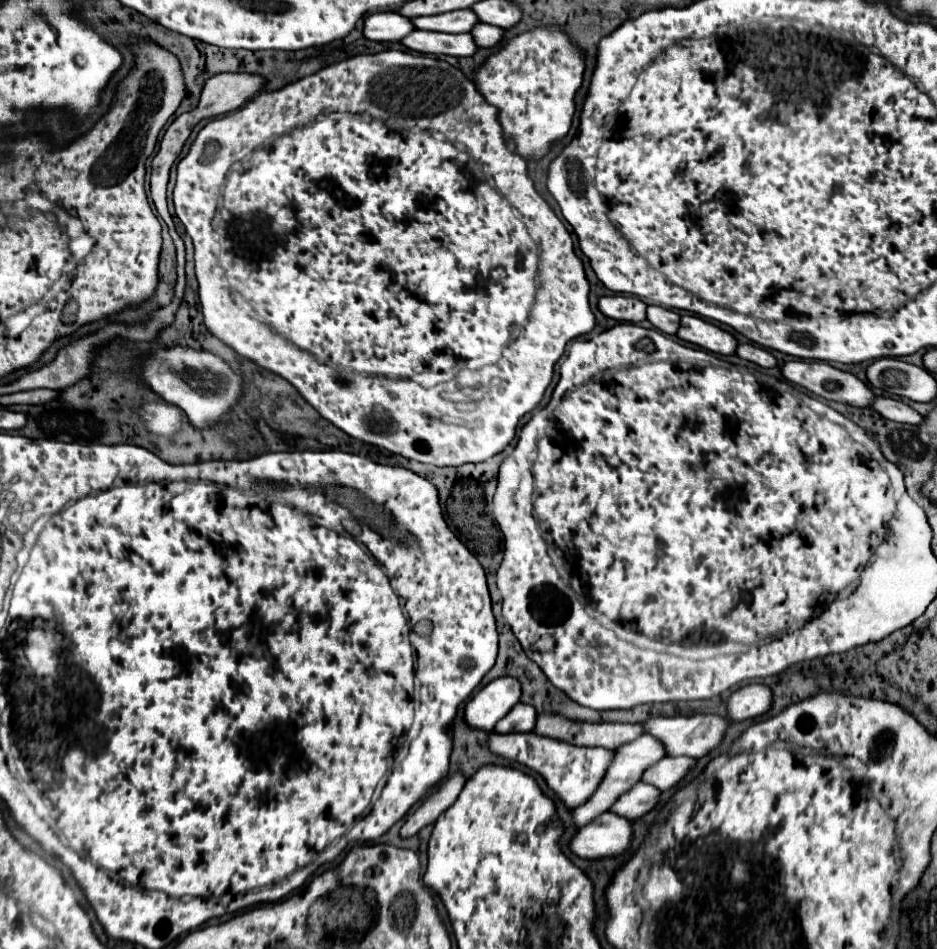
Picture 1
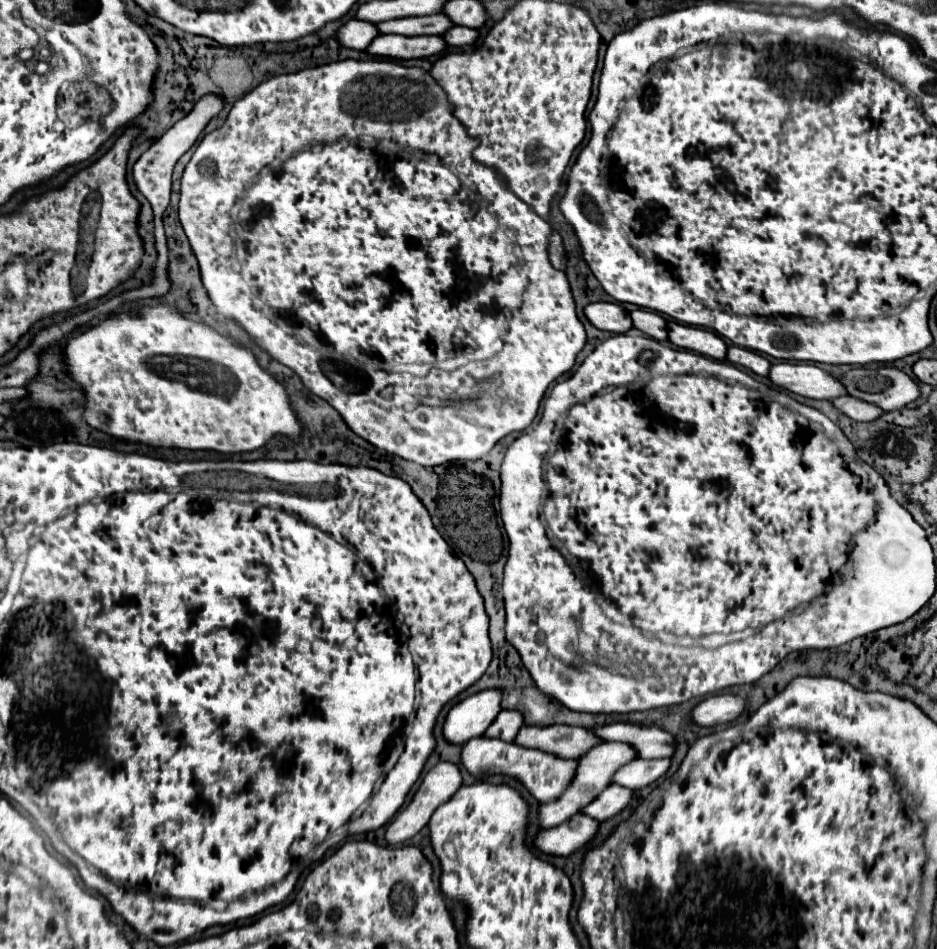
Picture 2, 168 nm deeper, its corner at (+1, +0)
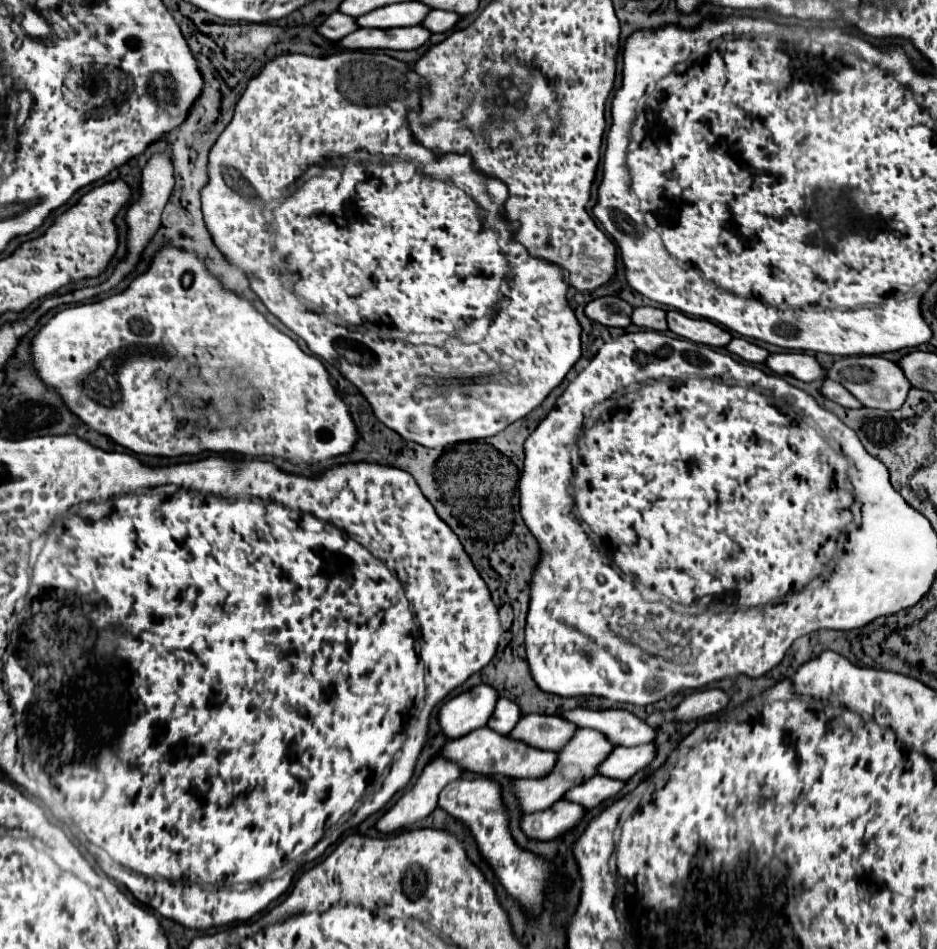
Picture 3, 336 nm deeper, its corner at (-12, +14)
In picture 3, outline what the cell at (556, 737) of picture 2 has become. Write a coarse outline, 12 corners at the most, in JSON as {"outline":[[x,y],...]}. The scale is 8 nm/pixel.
{"outline":[[525,714],[509,736],[557,752],[577,726],[561,716]]}

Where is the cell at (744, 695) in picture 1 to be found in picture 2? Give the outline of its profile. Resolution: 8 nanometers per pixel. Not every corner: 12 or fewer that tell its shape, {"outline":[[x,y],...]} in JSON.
{"outline":[[718,694],[694,706],[698,726],[732,722],[744,710],[744,698]]}

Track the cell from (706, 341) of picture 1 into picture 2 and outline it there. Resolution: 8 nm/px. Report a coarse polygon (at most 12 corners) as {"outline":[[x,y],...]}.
{"outline":[[668,322],[678,348],[724,360],[724,340],[704,328]]}

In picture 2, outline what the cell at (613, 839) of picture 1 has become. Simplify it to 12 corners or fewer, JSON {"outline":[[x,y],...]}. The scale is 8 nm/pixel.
{"outline":[[574,814],[556,828],[540,830],[534,846],[570,856],[594,838],[598,822]]}

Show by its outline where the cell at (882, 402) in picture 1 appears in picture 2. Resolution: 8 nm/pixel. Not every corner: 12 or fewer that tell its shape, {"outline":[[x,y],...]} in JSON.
{"outline":[[852,396],[830,400],[836,410],[856,422],[872,422],[884,412]]}

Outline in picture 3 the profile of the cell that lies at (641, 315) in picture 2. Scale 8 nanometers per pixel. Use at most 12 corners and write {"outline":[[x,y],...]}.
{"outline":[[653,306],[633,310],[633,324],[667,330],[667,312]]}

